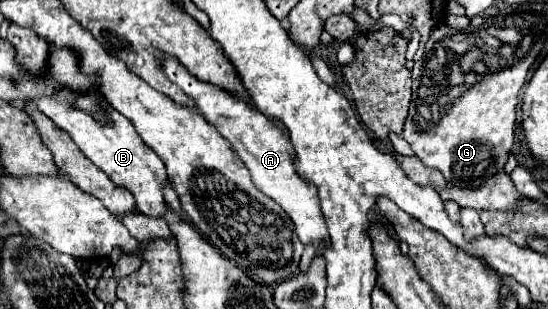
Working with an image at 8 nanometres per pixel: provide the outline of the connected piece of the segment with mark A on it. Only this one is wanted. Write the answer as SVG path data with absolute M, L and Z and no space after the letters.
M164 56L164 72L170 82L180 86L198 106L198 112L212 124L216 130L232 142L232 148L242 158L246 168L252 172L252 180L258 190L262 190L268 198L280 204L280 208L292 218L296 226L296 234L304 246L312 246L318 256L322 256L330 248L328 230L318 206L318 196L314 190L314 184L304 180L294 166L294 148L290 142L286 142L286 132L276 122L268 120L264 114L260 114L256 108L248 106L246 102L234 98L226 90L218 90L212 84L206 84L194 76L188 74L188 70L178 64L172 56Z

